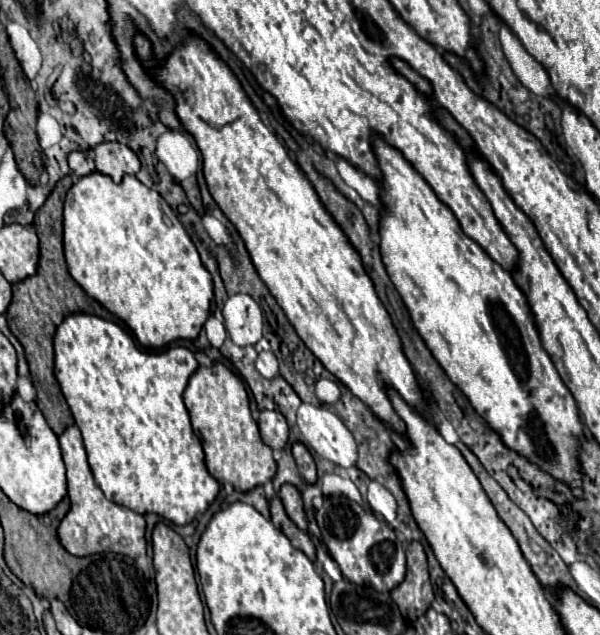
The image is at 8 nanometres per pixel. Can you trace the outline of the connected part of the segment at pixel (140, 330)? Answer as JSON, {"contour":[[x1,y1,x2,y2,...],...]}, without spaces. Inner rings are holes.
{"contour":[[92,171,74,181,64,199,64,255,74,281,108,311,116,313,146,349,164,347,176,339,196,339,210,315,212,277,182,227,176,212,134,175,114,183,108,175]]}

